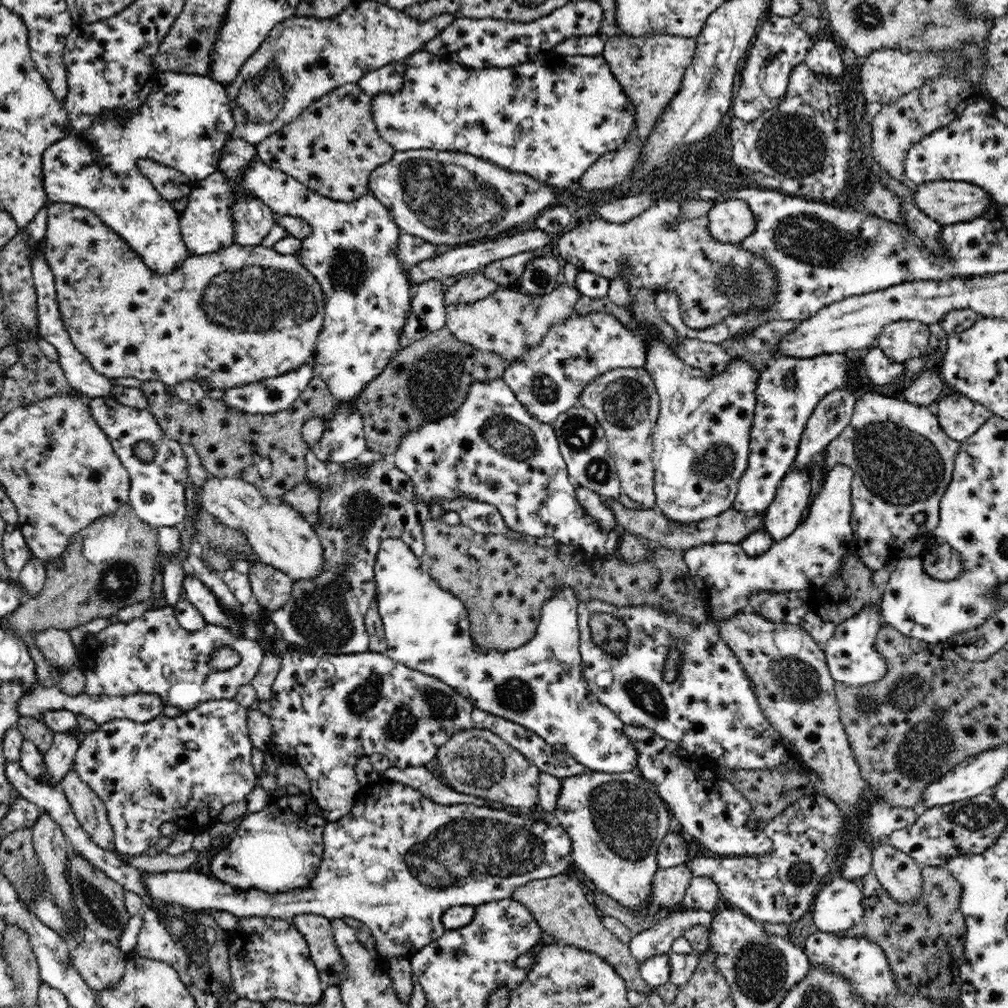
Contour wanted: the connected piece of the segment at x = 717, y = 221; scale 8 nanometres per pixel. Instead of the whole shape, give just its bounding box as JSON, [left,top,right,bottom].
[707,199,755,243]

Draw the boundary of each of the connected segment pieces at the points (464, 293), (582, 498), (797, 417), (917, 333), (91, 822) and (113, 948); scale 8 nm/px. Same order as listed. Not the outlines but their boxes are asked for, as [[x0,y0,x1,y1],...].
[[444,270,500,306],[575,486,617,532],[734,353,860,515],[876,320,930,363],[60,764,115,853],[69,939,127,992]]

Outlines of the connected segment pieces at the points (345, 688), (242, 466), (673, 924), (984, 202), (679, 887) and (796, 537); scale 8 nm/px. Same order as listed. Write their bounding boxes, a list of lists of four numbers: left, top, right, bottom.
[[269,647,588,822],[138,376,335,499],[629,910,713,964],[912,181,995,225],[652,863,692,907],[683,463,855,621]]

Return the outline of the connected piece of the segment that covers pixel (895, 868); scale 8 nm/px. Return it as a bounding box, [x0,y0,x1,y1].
[872,843,921,901]

